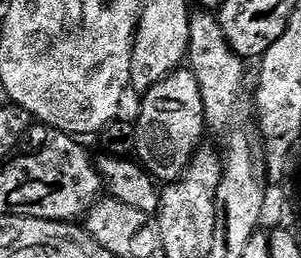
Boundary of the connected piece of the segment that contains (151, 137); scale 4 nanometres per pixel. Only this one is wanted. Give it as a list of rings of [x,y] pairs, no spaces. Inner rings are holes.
[[[181,66],[173,74],[165,77],[157,86],[142,93],[141,100],[143,100],[143,105],[139,108],[139,117],[134,117],[133,120],[135,125],[134,155],[156,181],[176,180],[190,166],[191,157],[199,151],[204,143],[203,132],[205,133],[207,128],[207,119],[205,118],[205,106],[201,102],[201,86],[195,75],[192,74],[190,67]]]

